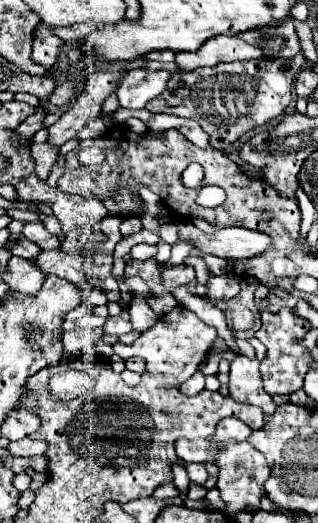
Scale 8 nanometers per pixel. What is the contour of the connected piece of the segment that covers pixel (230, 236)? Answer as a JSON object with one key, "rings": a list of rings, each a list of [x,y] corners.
{"rings":[[[180,221],[178,237],[192,239],[194,245],[206,253],[214,253],[222,259],[250,259],[262,255],[270,245],[272,237],[264,231],[246,229],[246,227],[226,227],[208,235],[196,229],[190,221]]]}

